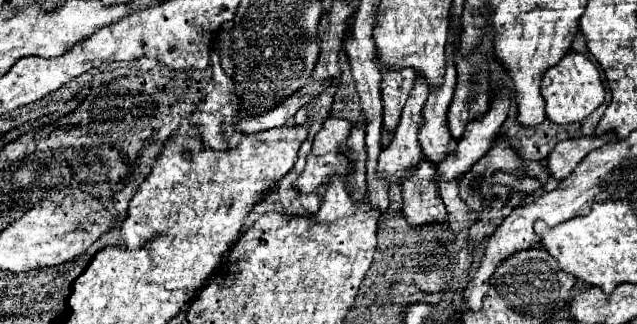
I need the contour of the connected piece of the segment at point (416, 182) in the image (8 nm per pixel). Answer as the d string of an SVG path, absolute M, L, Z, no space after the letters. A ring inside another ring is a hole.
M428 159L412 169L412 175L402 181L402 199L404 199L404 217L410 225L436 223L446 219L446 207L438 197L438 183L434 181L436 165Z

